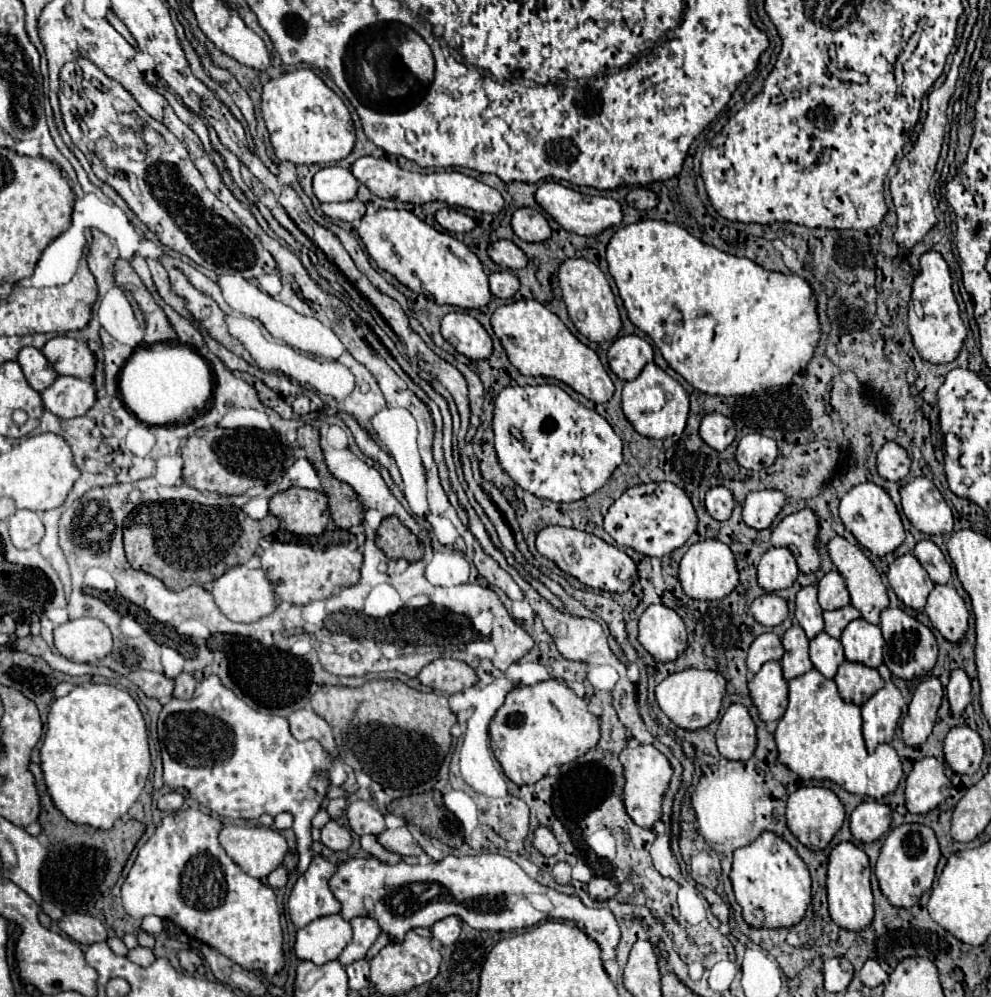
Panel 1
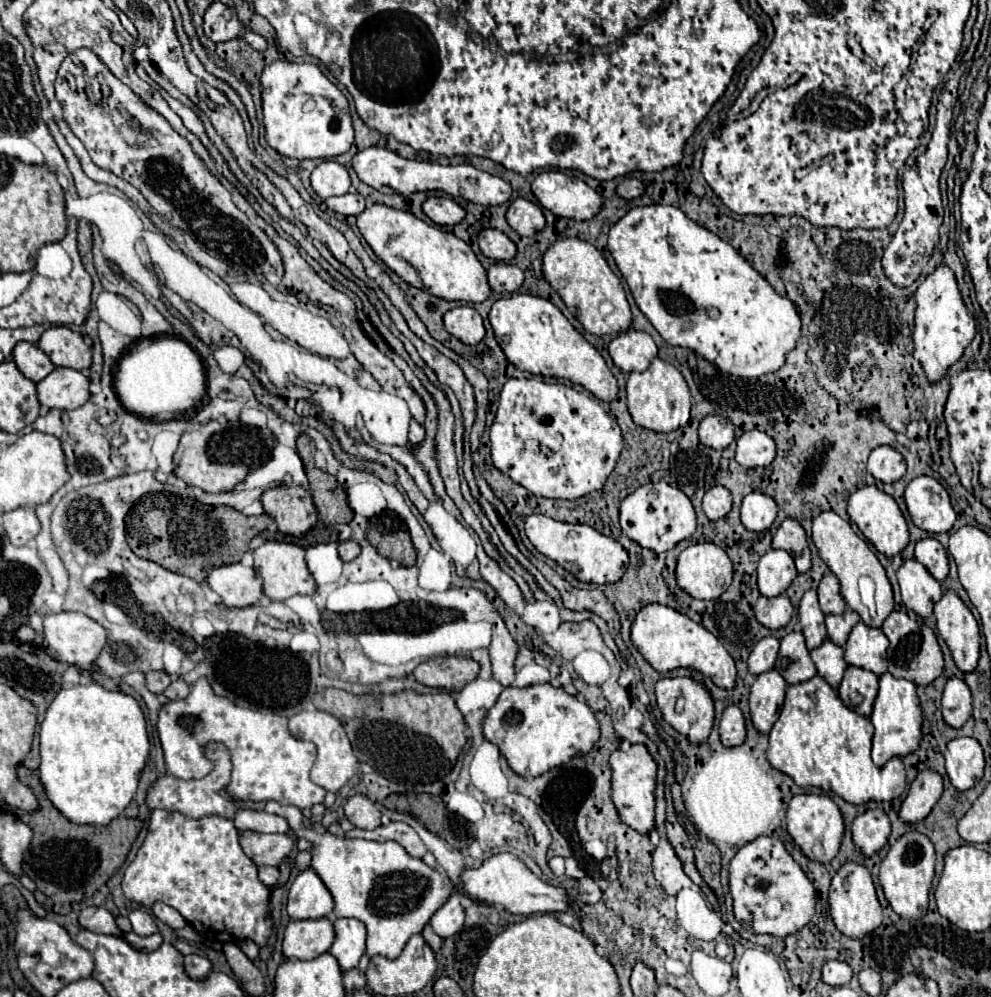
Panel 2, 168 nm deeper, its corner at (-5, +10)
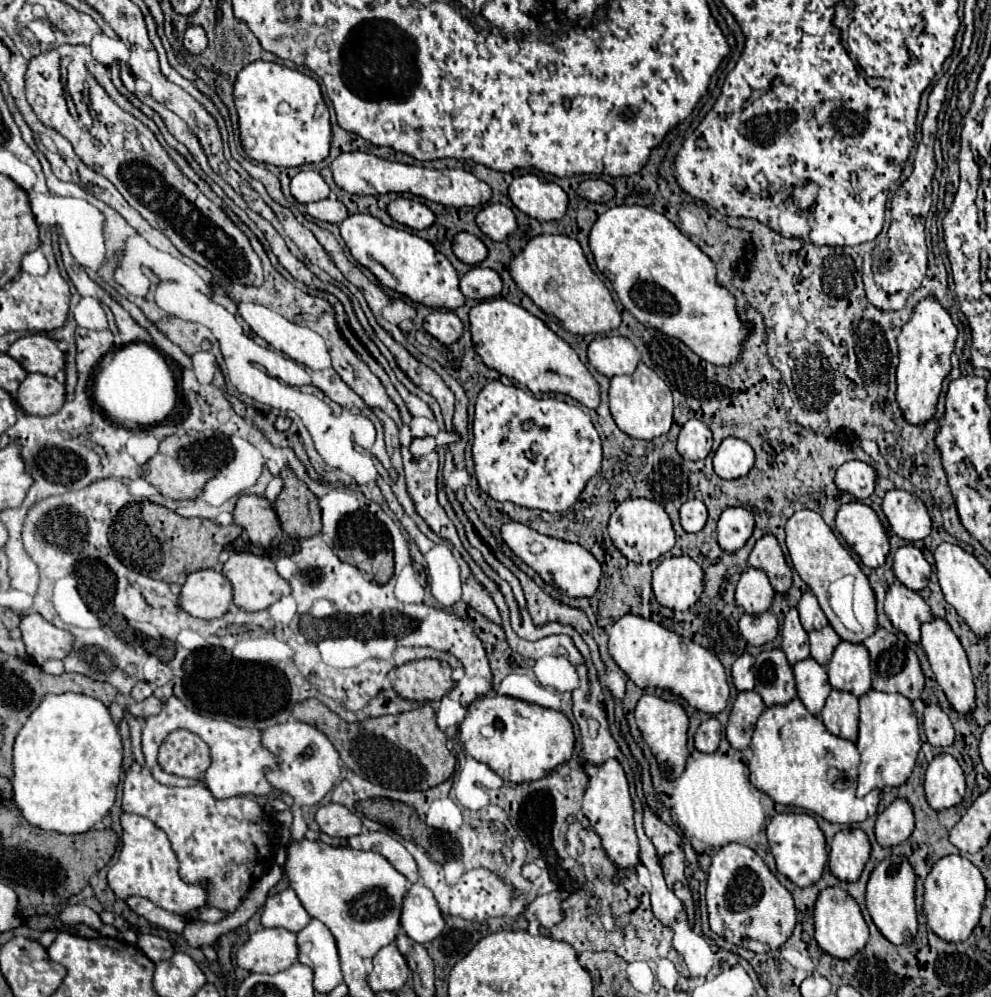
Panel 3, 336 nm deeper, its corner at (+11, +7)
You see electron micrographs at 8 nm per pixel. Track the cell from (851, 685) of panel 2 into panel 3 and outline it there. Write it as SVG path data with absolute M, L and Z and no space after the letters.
M832 691L824 709L822 723L828 733L856 743L858 739L858 699L846 691Z

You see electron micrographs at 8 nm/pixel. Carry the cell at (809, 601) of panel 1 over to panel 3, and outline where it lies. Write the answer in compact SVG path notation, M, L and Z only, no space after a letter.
M790 609L786 619L784 619L784 625L782 625L782 651L786 653L786 659L788 659L790 665L810 657L808 633L802 629L796 609Z

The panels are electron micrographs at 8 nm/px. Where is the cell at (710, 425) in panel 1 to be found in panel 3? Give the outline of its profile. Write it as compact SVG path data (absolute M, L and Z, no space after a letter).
M698 419L682 425L678 435L678 453L688 461L704 459L712 451L712 431Z

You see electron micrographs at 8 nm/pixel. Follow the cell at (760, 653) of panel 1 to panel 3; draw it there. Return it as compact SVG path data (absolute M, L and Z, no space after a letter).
M744 653L732 665L732 681L738 691L752 691L754 689L754 657Z

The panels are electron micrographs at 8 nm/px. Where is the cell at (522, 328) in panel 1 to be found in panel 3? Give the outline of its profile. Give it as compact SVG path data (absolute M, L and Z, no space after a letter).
M506 299L476 303L470 309L470 333L474 349L486 367L518 381L532 393L562 393L588 409L600 405L598 383L578 359L576 351L520 305L508 303Z

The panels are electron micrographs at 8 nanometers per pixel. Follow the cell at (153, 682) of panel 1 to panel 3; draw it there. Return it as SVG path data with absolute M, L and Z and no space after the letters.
M138 681L136 685L134 685L134 689L132 689L132 697L136 699L136 701L144 701L146 697L150 697L152 695L152 687L146 683L146 681Z

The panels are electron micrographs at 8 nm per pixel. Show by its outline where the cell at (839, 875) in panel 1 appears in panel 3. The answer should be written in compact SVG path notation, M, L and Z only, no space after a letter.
M828 887L820 893L814 909L814 939L822 953L834 957L834 959L852 959L856 953L860 953L868 943L868 925L860 913L858 903L840 887Z

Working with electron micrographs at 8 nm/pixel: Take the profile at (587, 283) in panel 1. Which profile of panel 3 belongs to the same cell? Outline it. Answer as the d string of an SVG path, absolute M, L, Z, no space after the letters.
M538 235L512 259L510 273L514 283L546 313L560 319L566 331L574 335L610 333L620 327L620 313L610 291L590 269L576 239L564 235Z

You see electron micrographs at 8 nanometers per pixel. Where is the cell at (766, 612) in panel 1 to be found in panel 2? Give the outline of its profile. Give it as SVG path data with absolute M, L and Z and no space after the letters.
M780 594L780 596L774 596L774 598L760 596L758 602L756 602L756 608L754 608L756 620L762 626L772 628L772 630L786 626L792 618L792 612L794 612L794 606L790 604L786 594Z

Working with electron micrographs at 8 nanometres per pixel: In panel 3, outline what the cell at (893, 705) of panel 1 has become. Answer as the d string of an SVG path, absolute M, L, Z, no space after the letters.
M874 689L860 697L860 735L856 747L862 759L858 771L858 797L868 795L872 789L884 793L890 787L902 787L920 753L918 719L912 703L900 693L880 693Z

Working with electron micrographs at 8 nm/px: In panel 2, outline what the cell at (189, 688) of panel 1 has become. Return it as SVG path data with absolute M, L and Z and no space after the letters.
M176 676L166 690L166 696L170 696L172 700L182 700L188 696L188 692L190 692L190 684L186 684L180 676Z

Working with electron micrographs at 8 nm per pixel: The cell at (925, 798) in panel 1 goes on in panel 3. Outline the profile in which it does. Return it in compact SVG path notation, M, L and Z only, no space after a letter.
M896 799L884 813L876 819L876 841L882 847L894 847L908 839L914 829L912 809L908 807L906 799Z

